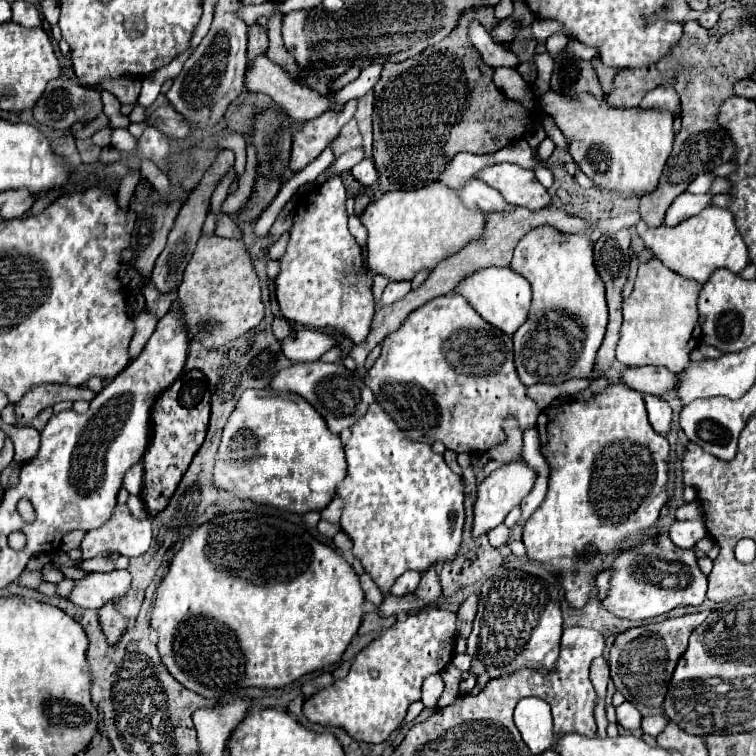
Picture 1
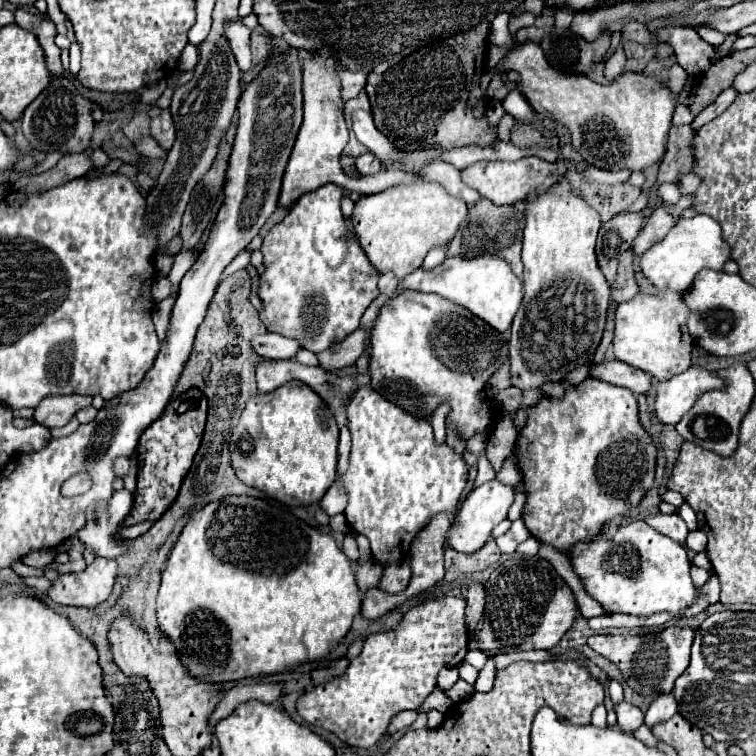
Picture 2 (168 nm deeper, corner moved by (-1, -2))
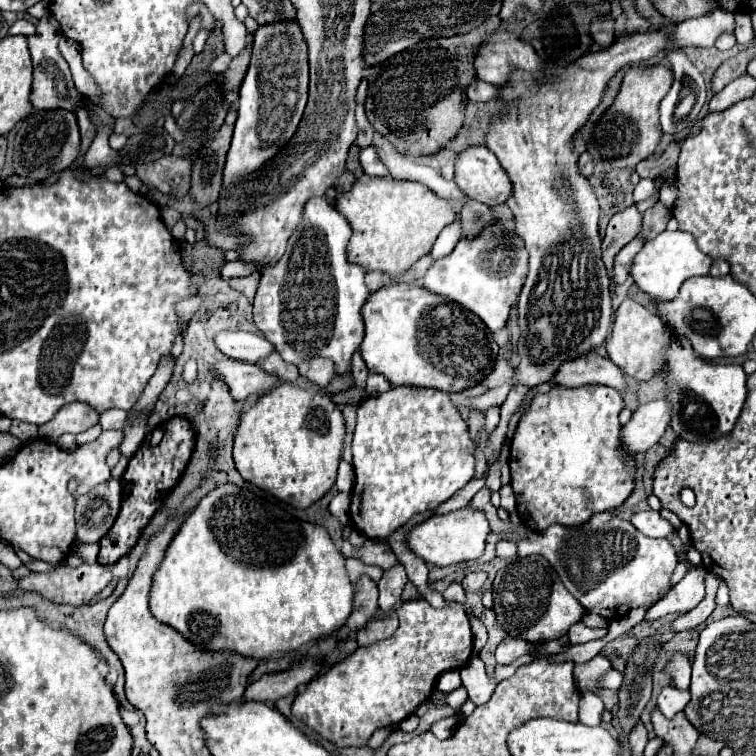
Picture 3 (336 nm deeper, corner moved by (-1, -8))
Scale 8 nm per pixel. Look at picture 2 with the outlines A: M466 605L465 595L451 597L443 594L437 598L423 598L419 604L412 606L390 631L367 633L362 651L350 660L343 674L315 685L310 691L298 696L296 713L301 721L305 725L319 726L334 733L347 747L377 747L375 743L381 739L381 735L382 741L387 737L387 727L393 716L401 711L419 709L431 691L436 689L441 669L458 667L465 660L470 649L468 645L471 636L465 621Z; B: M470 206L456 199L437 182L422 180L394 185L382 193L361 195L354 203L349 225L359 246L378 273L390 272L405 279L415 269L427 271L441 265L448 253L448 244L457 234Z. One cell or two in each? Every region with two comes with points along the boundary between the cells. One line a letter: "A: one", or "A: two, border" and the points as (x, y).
A: one
B: two, border (447, 244), (434, 246), (430, 249), (422, 260), (422, 267)

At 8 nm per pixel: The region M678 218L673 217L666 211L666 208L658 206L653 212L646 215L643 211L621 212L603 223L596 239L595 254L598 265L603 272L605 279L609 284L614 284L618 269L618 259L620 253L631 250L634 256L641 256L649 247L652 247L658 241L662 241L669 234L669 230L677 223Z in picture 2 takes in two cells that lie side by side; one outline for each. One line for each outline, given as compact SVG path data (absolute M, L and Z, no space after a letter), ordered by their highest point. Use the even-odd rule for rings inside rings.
M661 206L654 208L653 212L646 216L644 228L638 231L631 242L630 250L634 253L634 256L641 256L649 247L652 247L658 241L662 241L677 221L678 218L670 215L666 208Z
M643 211L621 212L602 224L596 239L595 254L609 284L614 284L616 279L620 253L630 250L634 237L644 228L646 216Z

